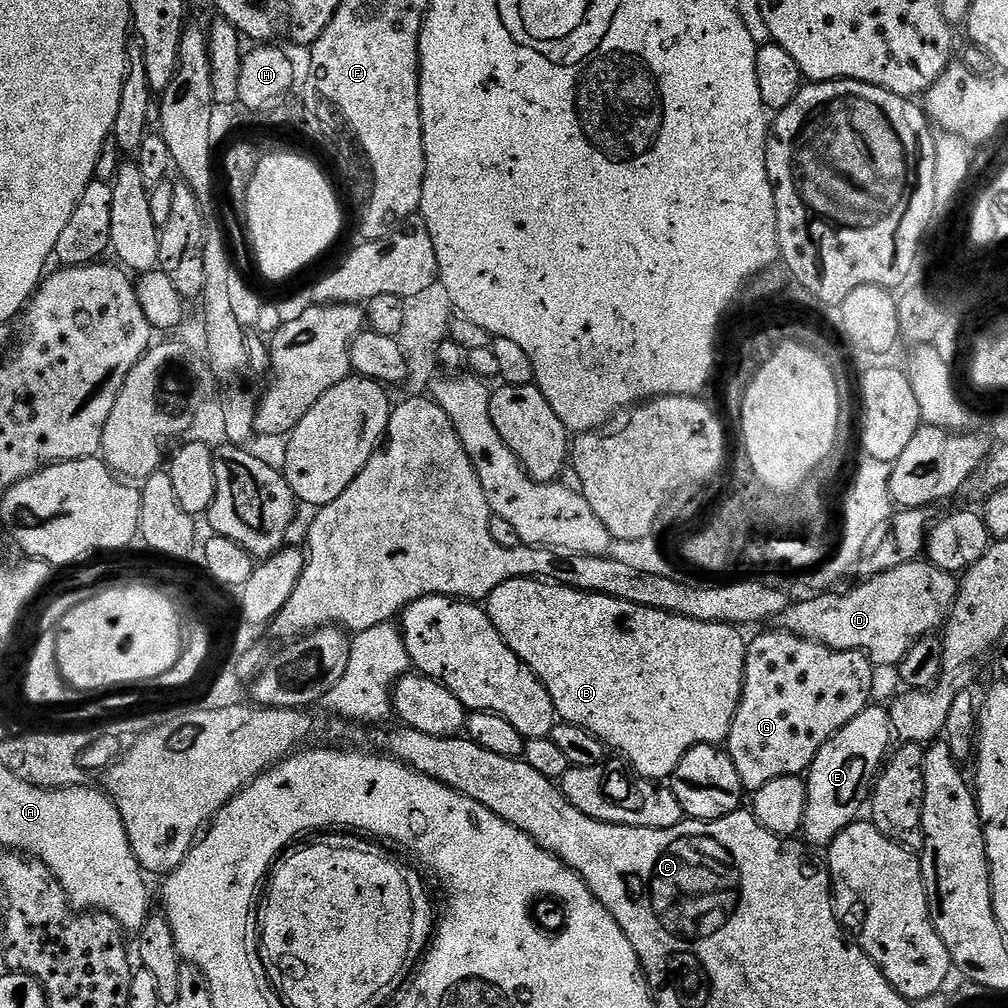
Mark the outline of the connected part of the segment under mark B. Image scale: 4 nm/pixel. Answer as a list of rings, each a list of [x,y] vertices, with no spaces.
[[[547,580],[502,582],[498,590],[488,595],[486,611],[490,622],[494,622],[498,634],[502,634],[506,646],[510,646],[510,650],[514,650],[518,659],[544,683],[556,707],[557,717],[565,724],[582,726],[582,730],[594,734],[611,751],[613,748],[614,751],[621,752],[625,756],[623,759],[627,761],[635,775],[646,780],[667,781],[675,773],[678,762],[682,762],[684,755],[694,746],[699,744],[720,746],[727,741],[728,732],[732,728],[732,720],[736,717],[736,711],[740,705],[740,695],[744,689],[746,640],[745,637],[740,637],[739,627],[730,624],[698,622],[685,616],[675,616],[673,612],[638,606],[634,602],[622,602],[618,598],[583,592],[577,588],[567,588],[565,584],[554,584]]]

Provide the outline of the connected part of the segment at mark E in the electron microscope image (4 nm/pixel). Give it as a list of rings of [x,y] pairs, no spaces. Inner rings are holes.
[[[869,706],[862,709],[849,724],[842,726],[842,730],[835,732],[824,743],[822,750],[818,750],[812,767],[806,773],[807,796],[802,836],[809,845],[812,843],[820,850],[827,849],[837,834],[859,817],[856,815],[860,807],[869,803],[891,740],[894,740],[894,733],[888,708]]]

